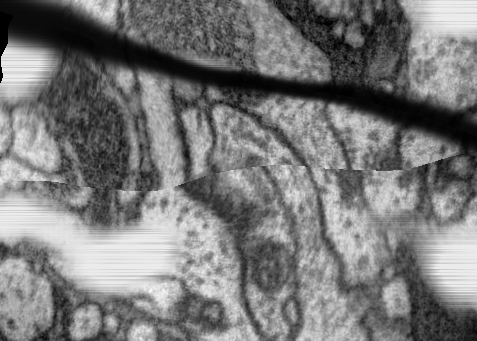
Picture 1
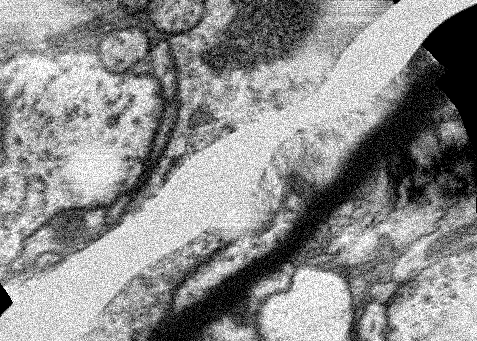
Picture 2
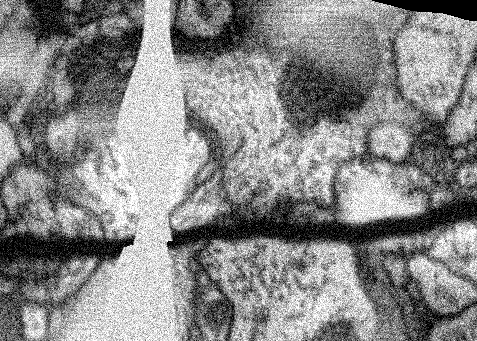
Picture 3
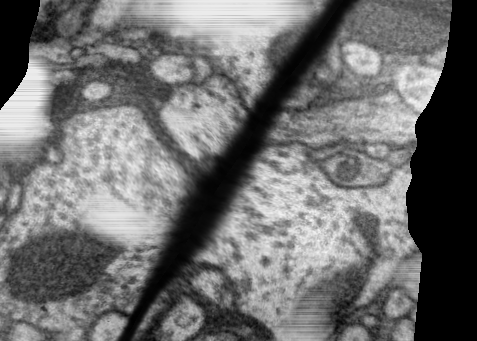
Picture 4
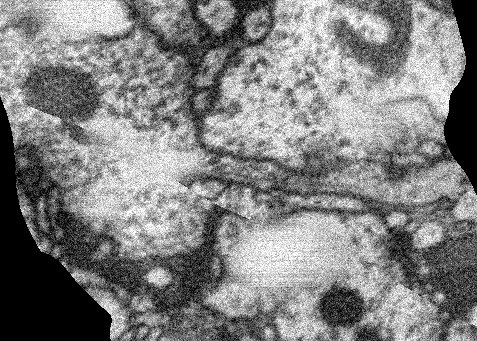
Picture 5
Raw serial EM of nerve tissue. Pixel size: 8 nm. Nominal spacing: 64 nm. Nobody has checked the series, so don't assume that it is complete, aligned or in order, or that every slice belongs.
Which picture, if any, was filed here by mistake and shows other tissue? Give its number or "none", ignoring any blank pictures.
none

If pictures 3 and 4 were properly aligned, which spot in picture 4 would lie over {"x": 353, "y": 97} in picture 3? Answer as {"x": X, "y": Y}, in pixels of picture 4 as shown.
{"x": 82, "y": 288}

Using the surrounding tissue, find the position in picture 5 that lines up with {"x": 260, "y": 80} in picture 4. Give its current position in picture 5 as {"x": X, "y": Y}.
{"x": 314, "y": 288}

